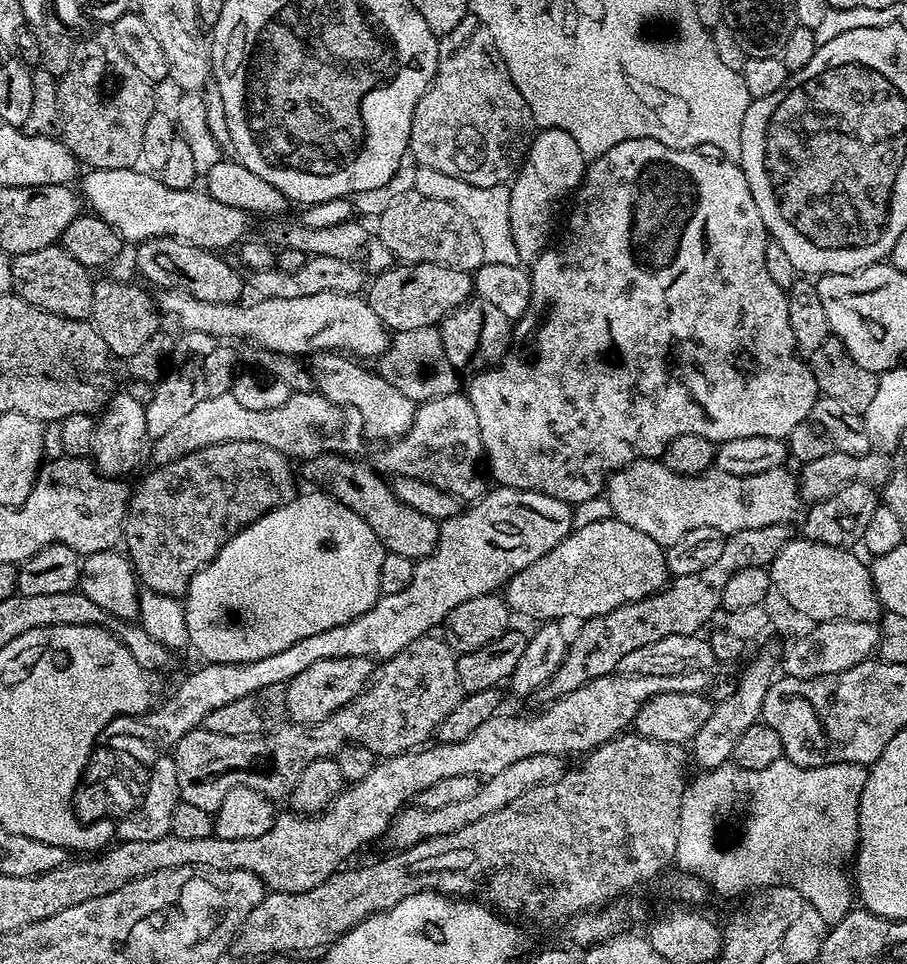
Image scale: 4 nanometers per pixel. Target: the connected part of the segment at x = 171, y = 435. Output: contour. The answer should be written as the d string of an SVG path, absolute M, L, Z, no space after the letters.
M313 390L310 392L292 392L282 402L282 406L274 406L274 410L249 410L247 406L242 406L231 394L226 396L205 395L204 399L198 402L177 424L170 429L166 435L155 437L152 448L152 456L156 462L167 462L190 454L194 450L202 450L211 444L221 444L222 442L262 442L262 446L270 446L274 450L284 453L289 458L307 458L317 456L323 452L338 452L341 454L356 454L362 441L362 432L355 423L348 424L337 405L331 404L326 397Z

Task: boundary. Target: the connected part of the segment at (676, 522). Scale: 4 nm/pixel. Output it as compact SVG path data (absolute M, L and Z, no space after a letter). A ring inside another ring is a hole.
M659 459L635 460L608 477L606 497L615 519L626 522L626 526L634 526L634 530L642 530L642 534L650 534L654 542L667 546L678 542L678 538L689 530L698 530L698 526L714 526L725 534L731 534L738 530L758 530L758 526L791 521L791 516L795 514L796 507L801 507L802 501L797 477L793 473L791 476L786 469L781 466L749 476L726 474L719 470L709 470L701 476L683 476L667 468Z

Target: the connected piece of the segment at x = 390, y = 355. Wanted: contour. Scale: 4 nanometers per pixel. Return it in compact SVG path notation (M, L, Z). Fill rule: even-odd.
M439 327L419 328L395 333L391 337L388 349L378 358L378 371L394 390L406 394L413 402L423 402L442 398L446 394L459 391L459 371L452 366L447 357Z

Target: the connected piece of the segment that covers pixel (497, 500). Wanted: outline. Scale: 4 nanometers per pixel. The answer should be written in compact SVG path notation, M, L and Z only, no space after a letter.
M503 486L493 489L493 492L485 491L471 506L465 507L456 516L451 516L440 524L436 548L430 555L415 561L416 569L410 582L402 590L398 590L398 594L381 595L373 608L366 610L366 614L345 624L330 626L330 630L322 630L322 634L310 634L310 638L302 638L302 642L294 642L294 646L286 646L286 650L278 650L278 654L270 654L270 658L258 658L245 664L205 663L200 666L204 668L190 673L177 686L176 693L161 708L153 707L138 716L118 716L111 720L104 727L103 739L114 741L129 751L137 762L150 766L158 757L171 753L182 737L201 727L210 713L218 710L218 706L226 706L226 702L238 702L238 698L246 698L246 694L254 694L254 690L266 690L266 686L286 686L291 680L298 678L302 670L307 670L314 666L314 662L322 662L326 658L367 656L380 662L386 661L398 654L398 650L406 650L406 646L410 646L410 642L414 642L418 637L427 636L433 630L439 629L450 610L454 610L454 606L461 602L466 602L466 598L478 598L487 592L495 593L503 589L510 577L518 574L518 570L526 570L526 566L538 562L538 558L554 550L558 542L567 538L574 527L574 508L565 500L550 498L550 494Z

